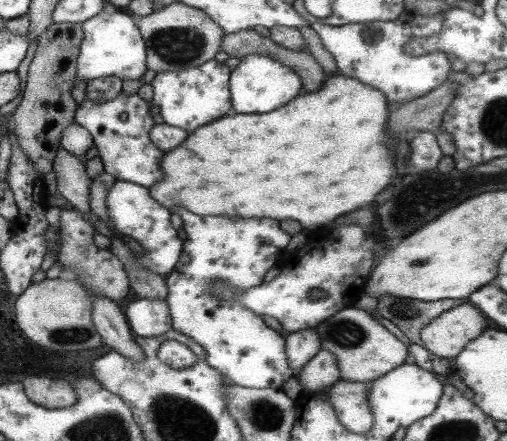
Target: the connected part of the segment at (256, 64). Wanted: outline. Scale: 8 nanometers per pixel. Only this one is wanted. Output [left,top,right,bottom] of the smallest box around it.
[227,54,302,114]

